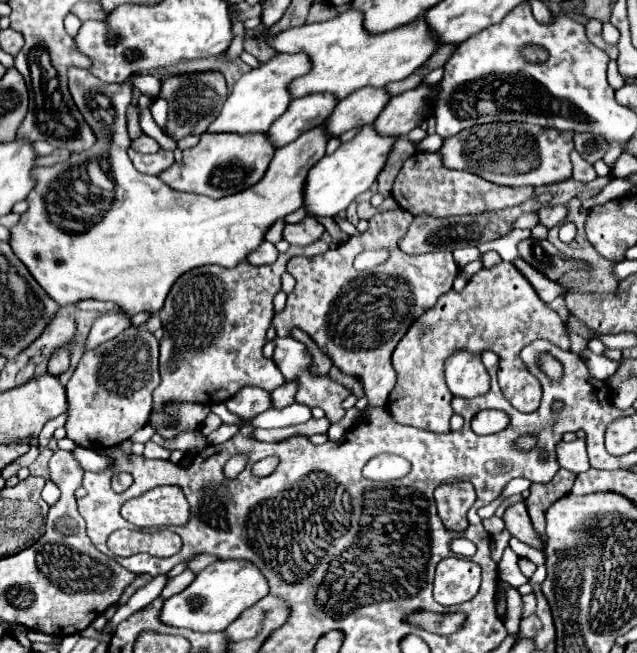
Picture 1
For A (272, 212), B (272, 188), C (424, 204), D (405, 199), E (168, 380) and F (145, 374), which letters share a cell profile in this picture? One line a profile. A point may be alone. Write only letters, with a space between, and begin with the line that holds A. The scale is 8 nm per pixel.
A B
C D
E
F

